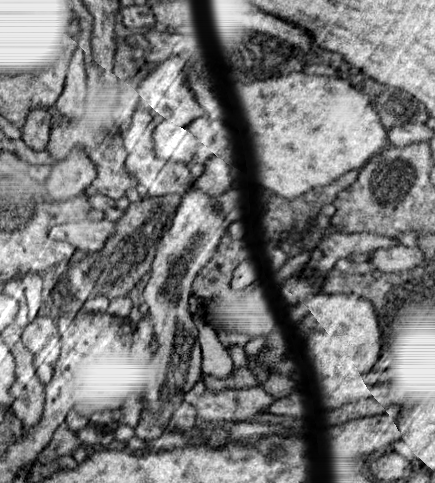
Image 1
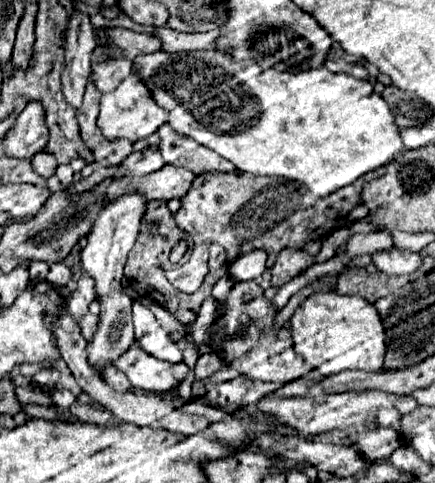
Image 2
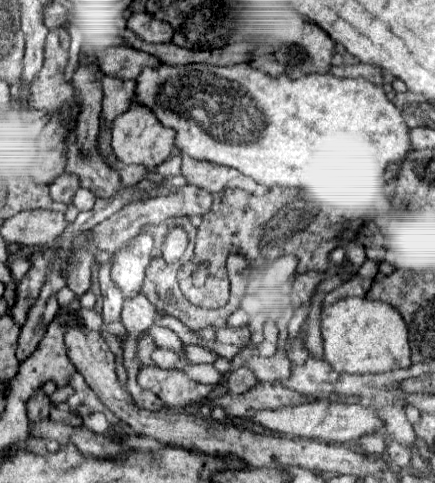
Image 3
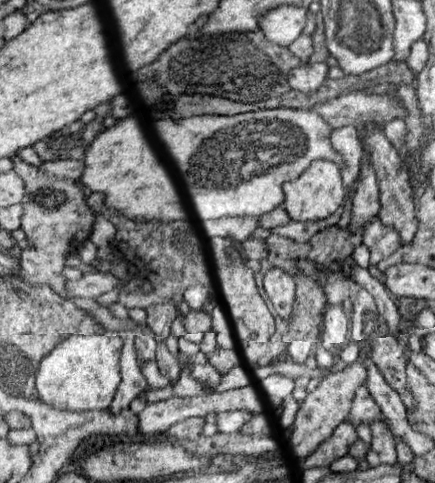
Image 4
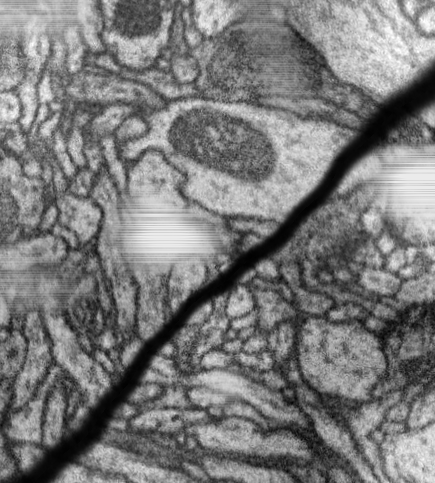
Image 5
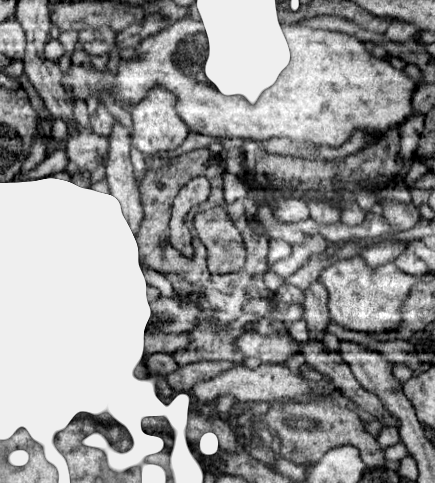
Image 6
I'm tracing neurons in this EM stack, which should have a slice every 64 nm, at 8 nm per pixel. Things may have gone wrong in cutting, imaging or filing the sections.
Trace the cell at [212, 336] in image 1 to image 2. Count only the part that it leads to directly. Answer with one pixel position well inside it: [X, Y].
[150, 336]

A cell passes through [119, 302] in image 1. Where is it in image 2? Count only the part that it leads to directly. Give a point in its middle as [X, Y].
[59, 275]

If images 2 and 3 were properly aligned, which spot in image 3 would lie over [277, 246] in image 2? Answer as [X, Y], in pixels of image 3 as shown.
[300, 257]

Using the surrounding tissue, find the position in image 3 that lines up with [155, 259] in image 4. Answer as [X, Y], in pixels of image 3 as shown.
[330, 224]

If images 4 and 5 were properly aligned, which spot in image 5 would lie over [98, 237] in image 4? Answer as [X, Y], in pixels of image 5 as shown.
[377, 234]

